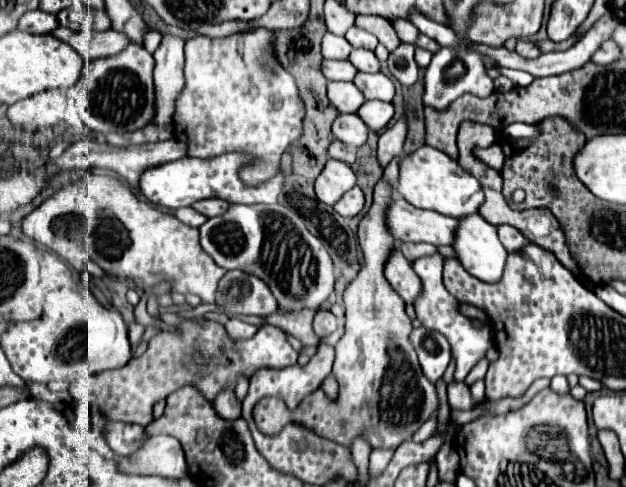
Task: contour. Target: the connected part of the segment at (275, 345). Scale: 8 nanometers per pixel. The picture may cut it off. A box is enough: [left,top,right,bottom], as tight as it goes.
[93,321,299,427]

